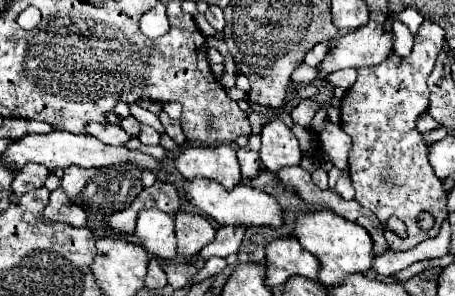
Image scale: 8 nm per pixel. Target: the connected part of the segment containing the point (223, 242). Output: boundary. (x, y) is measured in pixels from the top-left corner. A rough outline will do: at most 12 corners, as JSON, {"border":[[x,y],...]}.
{"border":[[242,226],[218,228],[214,242],[196,256],[178,254],[174,262],[196,264],[212,256],[226,258],[238,252]]}

